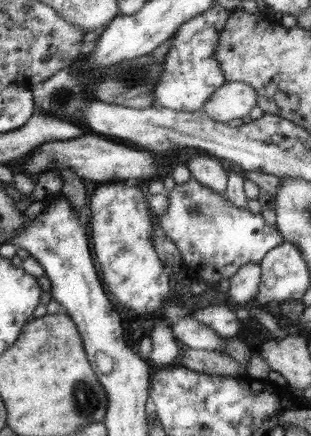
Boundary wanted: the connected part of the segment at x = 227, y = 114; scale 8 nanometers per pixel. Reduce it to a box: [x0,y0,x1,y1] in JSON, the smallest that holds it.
[203,81,258,123]

